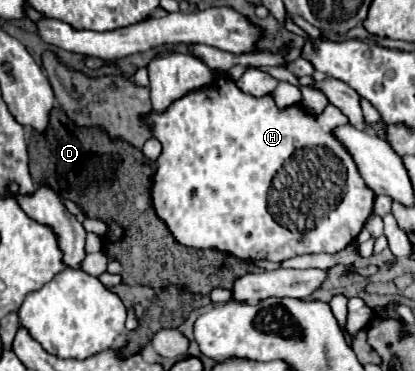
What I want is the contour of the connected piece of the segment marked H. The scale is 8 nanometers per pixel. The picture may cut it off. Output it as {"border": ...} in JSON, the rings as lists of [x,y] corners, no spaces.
{"border":[[[226,74],[214,78],[212,84],[202,86],[202,88],[194,88],[190,90],[186,96],[182,96],[180,100],[174,100],[164,112],[148,112],[142,116],[142,122],[150,128],[152,136],[162,144],[162,152],[156,160],[158,168],[152,176],[152,186],[150,186],[150,196],[154,198],[154,210],[156,214],[166,222],[166,226],[170,226],[172,236],[176,238],[176,242],[180,242],[182,246],[190,246],[190,248],[214,248],[220,252],[228,252],[236,258],[242,260],[270,260],[270,262],[282,262],[286,258],[294,258],[298,254],[312,254],[312,252],[340,252],[344,250],[348,244],[352,244],[356,240],[356,236],[360,234],[360,230],[364,228],[368,216],[374,212],[374,190],[370,190],[364,182],[364,178],[358,172],[356,162],[352,160],[350,152],[342,146],[342,142],[334,136],[334,130],[338,126],[348,124],[346,114],[342,114],[342,110],[338,110],[334,104],[328,104],[320,114],[312,114],[308,112],[302,104],[292,104],[286,108],[278,108],[272,94],[266,96],[250,96],[246,92],[242,92],[234,80],[230,80]]]}

